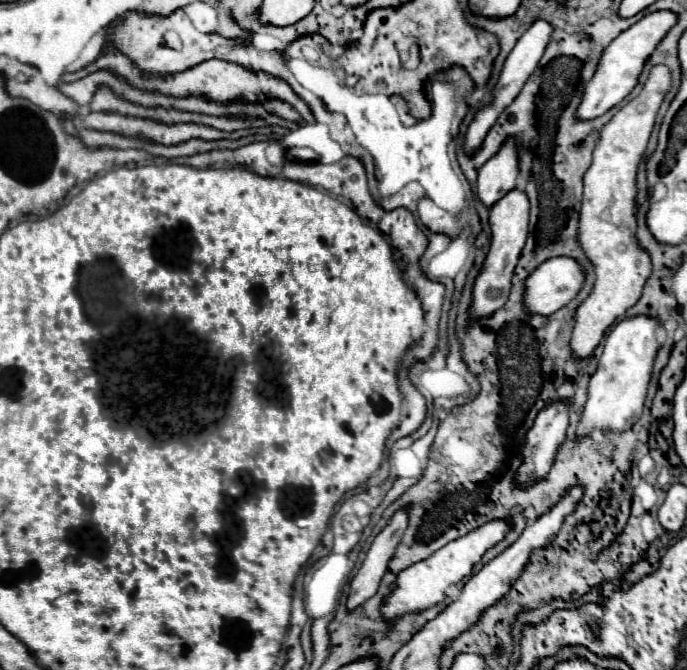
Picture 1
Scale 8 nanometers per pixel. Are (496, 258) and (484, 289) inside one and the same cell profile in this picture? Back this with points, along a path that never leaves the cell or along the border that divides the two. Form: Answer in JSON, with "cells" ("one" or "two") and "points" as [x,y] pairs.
{"cells":"one","points":[[491,274]]}

